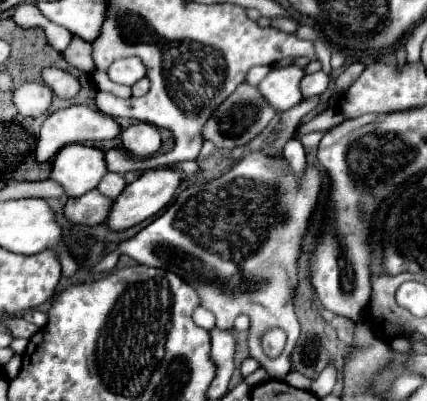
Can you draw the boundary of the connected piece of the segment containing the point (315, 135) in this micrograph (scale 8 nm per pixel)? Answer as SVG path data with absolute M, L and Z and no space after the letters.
M314 131L301 137L300 141L304 148L309 148L314 151L317 149L323 135L324 132L322 131Z

